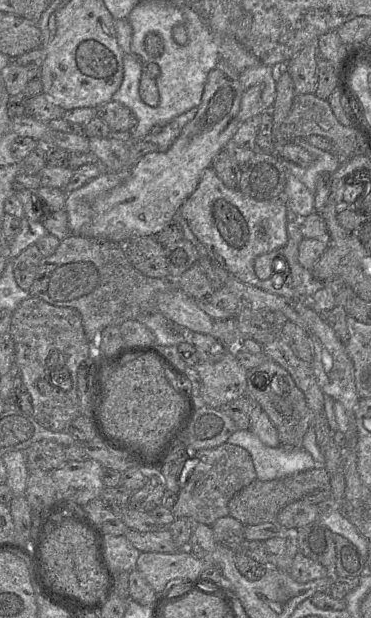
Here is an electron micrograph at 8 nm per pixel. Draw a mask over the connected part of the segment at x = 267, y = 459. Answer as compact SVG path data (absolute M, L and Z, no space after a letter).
M236 430L227 440L228 443L244 448L251 456L258 481L270 481L284 476L315 468L317 463L303 447L289 448L279 446L269 447L250 430Z

